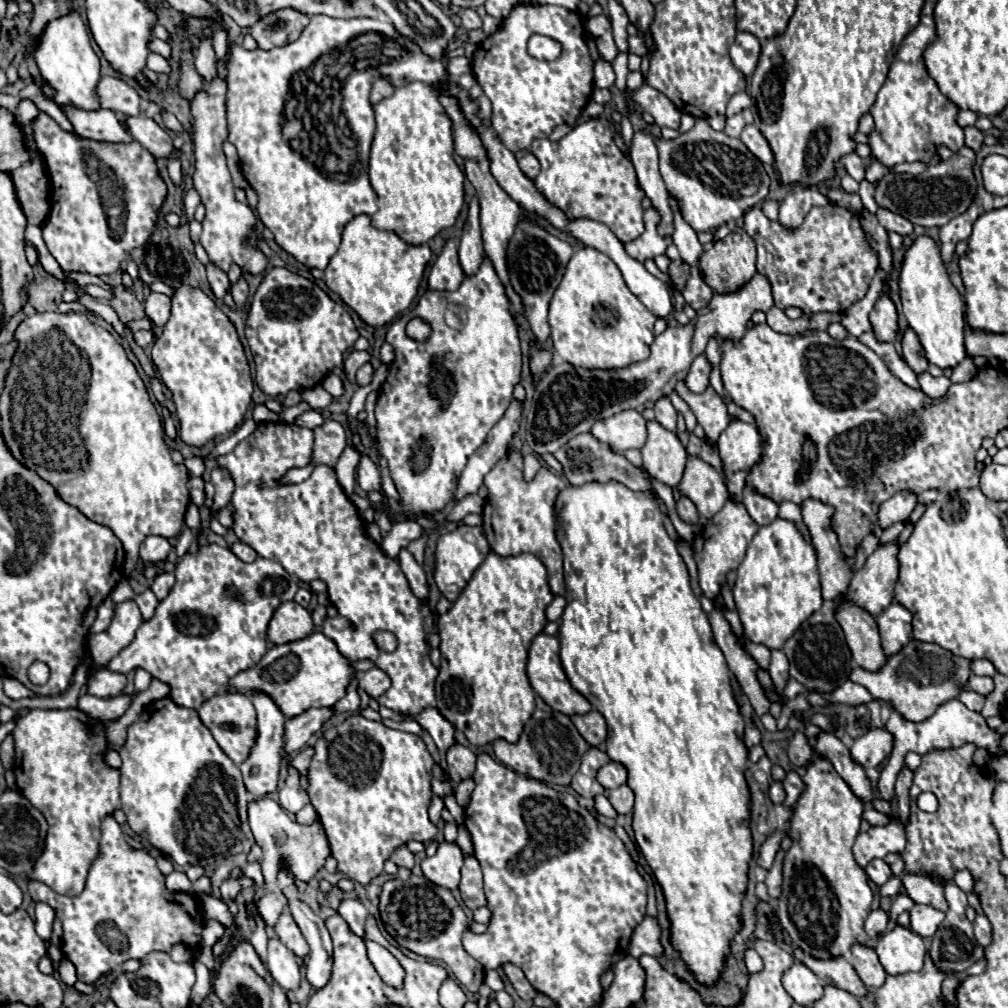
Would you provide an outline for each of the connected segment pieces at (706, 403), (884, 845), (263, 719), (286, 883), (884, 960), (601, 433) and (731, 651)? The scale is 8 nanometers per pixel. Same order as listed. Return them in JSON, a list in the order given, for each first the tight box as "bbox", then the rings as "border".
[{"bbox":[676,382,732,442],"border":[[[680,382],[680,384],[676,384],[676,392],[690,406],[690,410],[694,412],[698,424],[706,432],[706,438],[710,442],[716,442],[720,432],[724,432],[728,428],[728,424],[732,422],[732,418],[726,410],[726,404],[716,394],[716,390],[712,386],[708,386],[702,394],[692,394],[684,386],[684,382]]]},{"bbox":[854,820,906,868],"border":[[[898,820],[888,826],[872,826],[868,832],[860,832],[854,842],[854,860],[864,868],[874,858],[884,858],[888,852],[902,852],[906,846],[906,832]]]},{"bbox":[240,694,286,798],"border":[[[252,694],[250,696],[256,714],[258,714],[258,738],[252,746],[250,756],[240,764],[240,772],[244,776],[244,784],[248,792],[254,798],[264,798],[266,794],[274,792],[278,788],[278,776],[280,776],[280,760],[282,760],[282,746],[284,746],[284,722],[286,716],[280,712],[280,708],[274,704],[274,700],[266,694]]]},{"bbox":[278,870,332,990],"border":[[[288,870],[280,872],[278,886],[286,894],[290,912],[310,946],[306,962],[306,980],[312,984],[314,990],[320,990],[324,988],[324,984],[328,984],[332,974],[332,938],[328,934],[328,928],[324,926],[324,920],[310,910],[308,904],[298,900],[298,890]]]},{"bbox":[876,924,926,976],"border":[[[896,924],[888,934],[880,936],[876,952],[886,974],[892,976],[920,970],[926,958],[926,946],[922,938],[900,924]]]},{"bbox":[592,410,646,450],"border":[[[624,410],[612,418],[596,422],[592,434],[614,450],[640,450],[646,440],[646,420],[636,410]]]},{"bbox":[708,608,770,716],"border":[[[716,608],[716,612],[708,614],[710,626],[714,632],[714,640],[720,646],[722,654],[726,656],[726,662],[734,676],[738,678],[744,694],[748,696],[752,708],[756,710],[758,716],[766,714],[770,708],[768,696],[764,696],[764,688],[760,688],[760,680],[756,680],[756,660],[736,644],[736,636],[732,636],[732,628],[728,628],[728,620],[724,620],[724,612]]]}]

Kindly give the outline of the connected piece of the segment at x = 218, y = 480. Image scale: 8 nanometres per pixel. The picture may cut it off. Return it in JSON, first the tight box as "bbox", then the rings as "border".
{"bbox":[210,468,234,512],"border":[[[214,468],[212,470],[212,480],[210,480],[216,488],[216,494],[214,494],[214,506],[212,506],[212,512],[218,510],[218,508],[224,508],[230,504],[230,496],[232,496],[232,490],[234,490],[234,484],[232,484],[232,478],[228,476],[226,470],[222,468]]]}

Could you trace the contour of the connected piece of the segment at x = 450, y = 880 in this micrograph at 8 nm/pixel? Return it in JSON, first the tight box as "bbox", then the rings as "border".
{"bbox":[422,842,462,890],"border":[[[440,842],[438,852],[432,858],[422,860],[424,876],[448,890],[456,890],[460,884],[460,868],[462,868],[462,850],[456,842]]]}

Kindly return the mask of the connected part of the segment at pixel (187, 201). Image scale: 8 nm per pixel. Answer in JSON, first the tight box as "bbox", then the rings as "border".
{"bbox":[184,188,200,224],"border":[[[194,188],[188,190],[188,194],[184,196],[184,216],[186,216],[186,224],[194,220],[194,210],[196,210],[196,206],[198,206],[198,202],[200,202],[198,192],[196,192]]]}

